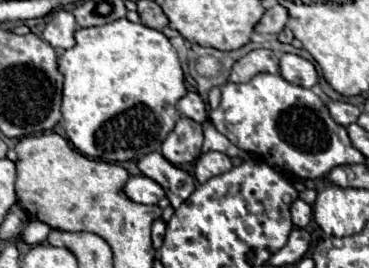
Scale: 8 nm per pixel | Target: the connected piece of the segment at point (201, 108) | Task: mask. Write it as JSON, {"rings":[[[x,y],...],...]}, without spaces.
{"rings":[[[188,93],[178,101],[178,111],[188,117],[194,119],[196,123],[204,123],[206,121],[206,105],[200,99],[198,93]]]}

